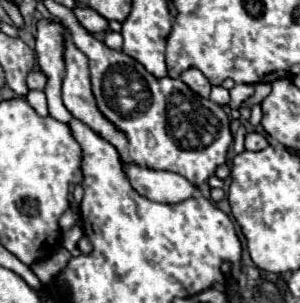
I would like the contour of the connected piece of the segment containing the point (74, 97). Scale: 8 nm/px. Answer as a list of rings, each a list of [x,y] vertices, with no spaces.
[[[67,41],[65,45],[65,63],[67,63],[67,75],[63,79],[63,87],[61,87],[61,97],[63,97],[63,105],[69,109],[69,113],[77,119],[81,119],[85,125],[89,125],[93,131],[97,131],[103,139],[107,139],[111,145],[117,147],[121,159],[125,163],[133,163],[131,155],[129,155],[129,145],[127,145],[127,137],[121,129],[117,129],[97,107],[93,91],[91,91],[91,81],[89,81],[89,67],[87,67],[87,57],[71,43]]]

